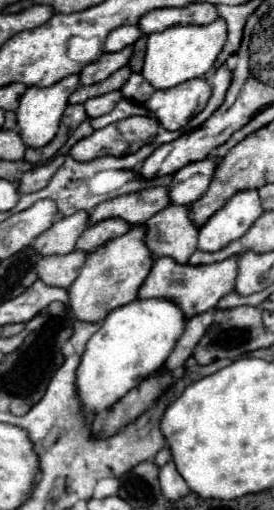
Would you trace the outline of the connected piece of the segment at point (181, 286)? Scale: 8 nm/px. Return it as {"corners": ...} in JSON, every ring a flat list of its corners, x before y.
{"corners":[[159,258,153,262,153,268,149,276,145,278,143,286,139,288,139,298,165,298,175,302,187,318,193,318,197,314,203,314,207,310,213,310,217,302,229,294,235,286,237,276,237,258,223,260,219,264,209,264,203,268,195,268,191,264,177,264,171,258]]}

